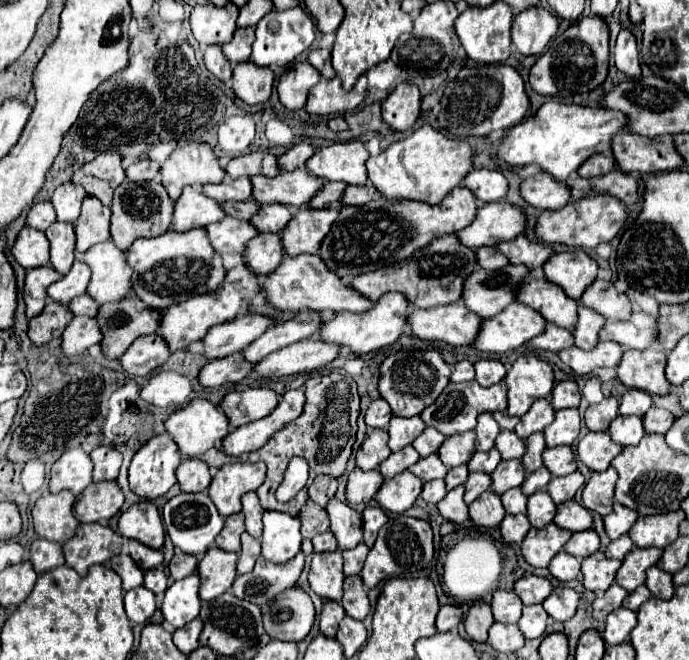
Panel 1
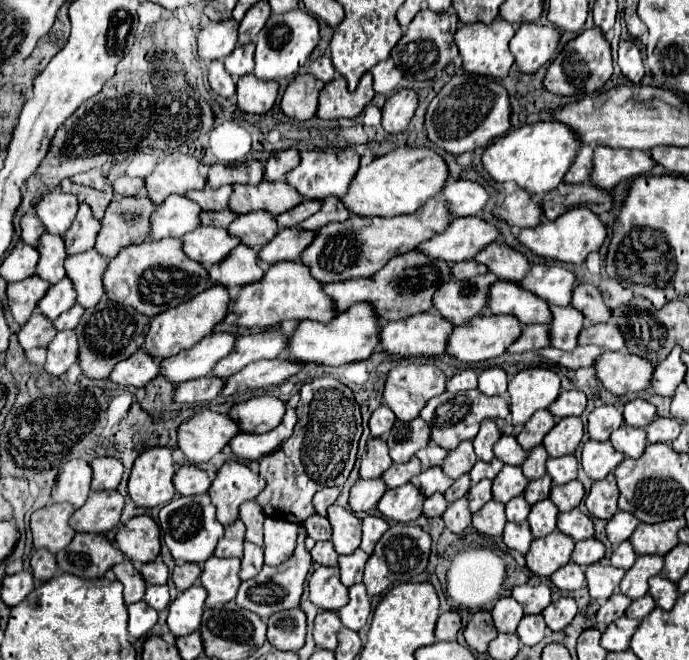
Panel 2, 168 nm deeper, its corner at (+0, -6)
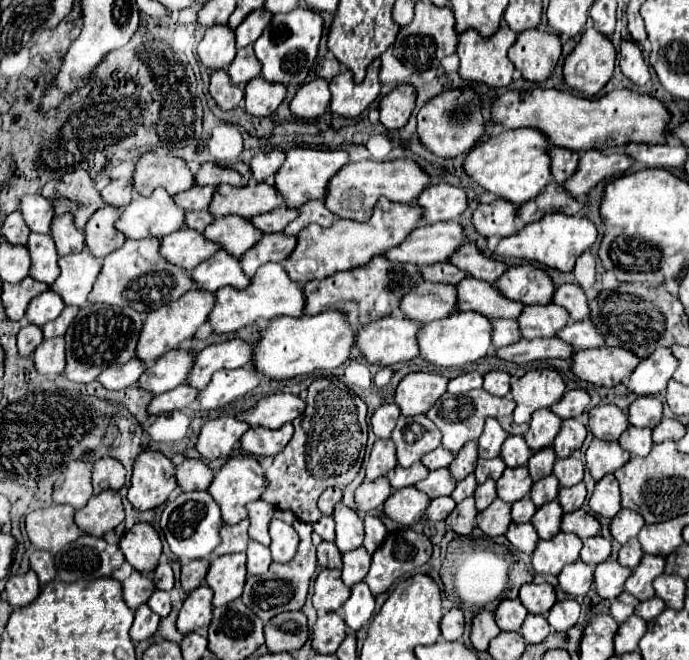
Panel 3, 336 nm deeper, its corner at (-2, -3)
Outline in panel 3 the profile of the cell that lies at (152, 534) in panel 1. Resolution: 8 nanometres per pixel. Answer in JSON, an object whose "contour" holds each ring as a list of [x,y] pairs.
{"contour":[[[136,523],[120,539],[120,549],[126,561],[140,573],[152,573],[162,555],[162,541],[156,529],[148,523]]]}

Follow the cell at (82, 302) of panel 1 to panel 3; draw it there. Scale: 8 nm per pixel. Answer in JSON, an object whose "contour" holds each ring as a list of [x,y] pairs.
{"contour":[[[64,307],[64,311],[52,321],[52,323],[46,323],[42,327],[42,333],[44,333],[44,339],[52,339],[52,337],[60,337],[66,333],[68,325],[74,321],[78,313],[78,307]]]}

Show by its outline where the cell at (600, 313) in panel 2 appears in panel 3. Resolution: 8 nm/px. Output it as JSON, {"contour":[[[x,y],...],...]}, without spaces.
{"contour":[[[572,283],[556,287],[552,303],[562,305],[568,311],[568,315],[572,317],[572,321],[582,321],[590,315],[588,299],[584,297],[584,291],[578,285],[572,285]]]}

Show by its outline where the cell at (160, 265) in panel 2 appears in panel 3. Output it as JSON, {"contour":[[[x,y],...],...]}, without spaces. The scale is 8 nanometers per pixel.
{"contour":[[[126,239],[124,245],[112,251],[104,263],[102,271],[88,295],[90,303],[106,303],[118,307],[132,307],[138,313],[150,313],[176,301],[186,291],[192,289],[192,281],[176,265],[170,265],[158,257],[158,239]]]}

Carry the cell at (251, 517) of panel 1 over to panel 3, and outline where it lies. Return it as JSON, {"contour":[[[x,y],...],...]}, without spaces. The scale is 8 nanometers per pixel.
{"contour":[[[258,499],[248,505],[248,519],[250,519],[250,539],[270,545],[270,535],[268,535],[268,523],[274,517],[276,507],[268,505],[266,501]]]}

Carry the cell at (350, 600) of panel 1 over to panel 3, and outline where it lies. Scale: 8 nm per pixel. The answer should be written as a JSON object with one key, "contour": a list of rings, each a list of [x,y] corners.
{"contour":[[[360,581],[352,587],[352,595],[342,607],[344,621],[350,629],[358,631],[364,623],[370,621],[372,613],[374,613],[374,595],[370,593],[368,585],[364,581]]]}

